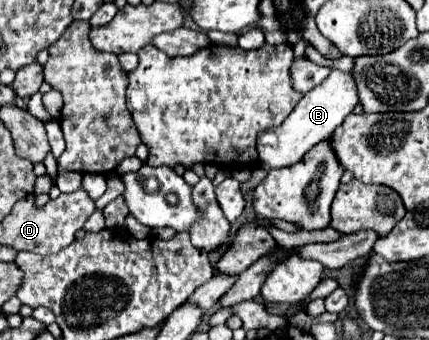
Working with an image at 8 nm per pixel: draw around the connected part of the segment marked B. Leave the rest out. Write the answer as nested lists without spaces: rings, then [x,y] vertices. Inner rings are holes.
[[[333,69],[331,75],[325,81],[321,81],[317,87],[313,87],[297,103],[293,113],[279,127],[267,129],[259,135],[257,151],[259,151],[261,167],[265,171],[271,171],[271,169],[289,167],[289,165],[301,161],[303,155],[313,145],[317,145],[319,141],[331,137],[331,133],[343,123],[343,119],[355,109],[357,103],[359,103],[359,97],[357,97],[357,87],[355,87],[355,81],[353,81],[353,73]]]

